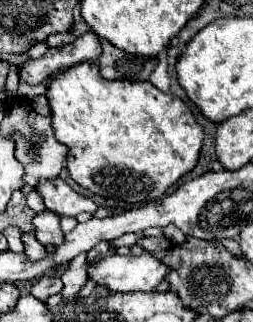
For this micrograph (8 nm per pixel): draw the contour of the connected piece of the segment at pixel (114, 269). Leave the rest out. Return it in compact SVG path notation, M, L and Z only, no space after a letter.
M151 254L145 256L103 256L89 264L89 280L107 288L109 292L151 292L167 274L163 266Z

